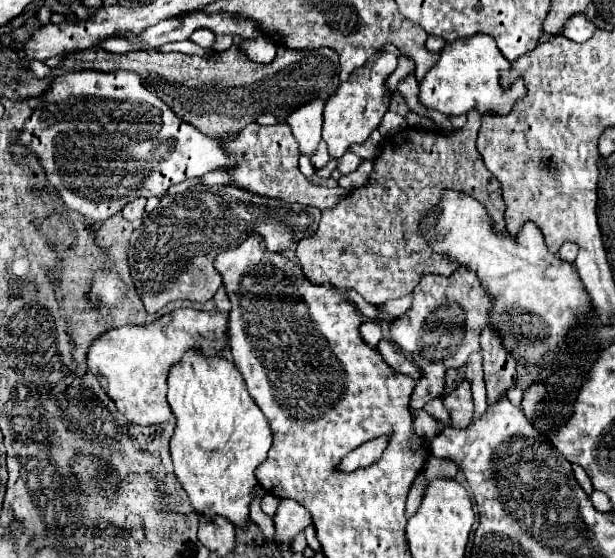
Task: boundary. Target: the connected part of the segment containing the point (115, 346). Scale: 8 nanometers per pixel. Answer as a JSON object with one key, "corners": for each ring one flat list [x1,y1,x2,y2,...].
{"corners":[[193,308,173,310,147,326,121,326,105,332,91,344,87,364,127,420,143,426,165,424,173,418,165,398,171,366,187,350,197,350,205,358,221,354,229,332,227,324,227,314,199,312]]}

